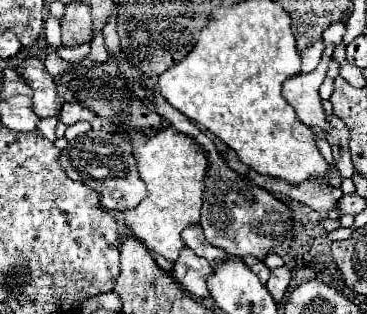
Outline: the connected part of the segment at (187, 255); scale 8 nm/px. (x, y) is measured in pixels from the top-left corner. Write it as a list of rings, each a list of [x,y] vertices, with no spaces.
[[[183,248],[181,256],[177,258],[177,262],[173,262],[173,270],[171,276],[191,294],[199,296],[199,298],[207,298],[209,290],[207,290],[207,276],[211,274],[211,264],[197,256],[191,248]]]

